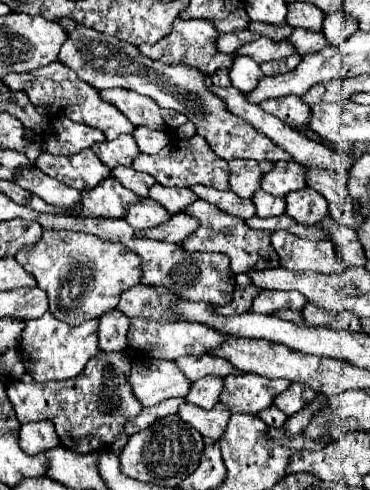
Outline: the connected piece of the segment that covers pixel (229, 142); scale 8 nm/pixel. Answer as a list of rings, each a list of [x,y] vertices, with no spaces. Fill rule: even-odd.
[[[55,19],[65,31],[67,41],[61,47],[59,61],[73,69],[83,81],[93,85],[95,89],[109,89],[109,87],[123,87],[137,91],[141,95],[147,95],[155,99],[161,107],[181,111],[189,117],[189,121],[195,123],[197,133],[207,139],[213,153],[225,161],[231,161],[235,157],[243,159],[255,159],[255,161],[289,161],[291,155],[285,153],[281,147],[275,147],[269,137],[255,131],[249,123],[243,119],[235,119],[225,103],[215,97],[211,91],[207,91],[207,77],[195,69],[189,69],[185,65],[165,65],[155,63],[139,53],[137,47],[115,39],[111,35],[99,33],[95,29],[89,29],[81,23],[75,23],[73,19]]]

